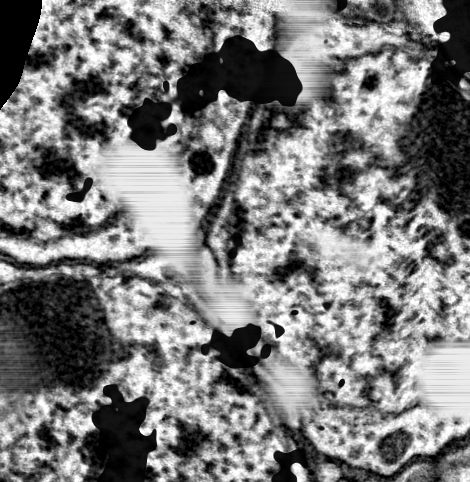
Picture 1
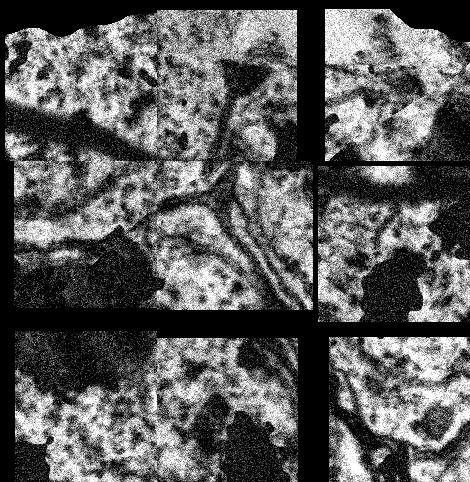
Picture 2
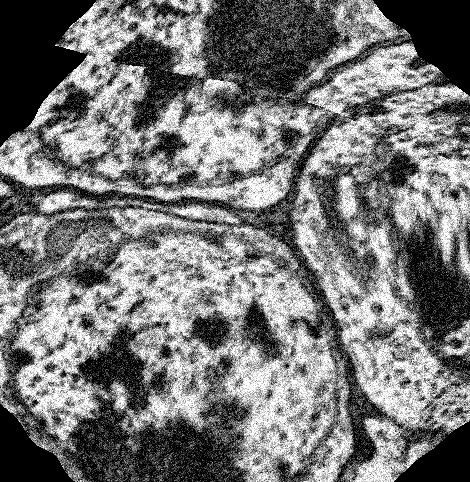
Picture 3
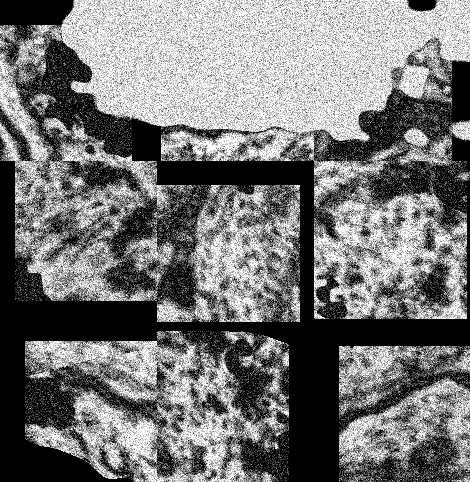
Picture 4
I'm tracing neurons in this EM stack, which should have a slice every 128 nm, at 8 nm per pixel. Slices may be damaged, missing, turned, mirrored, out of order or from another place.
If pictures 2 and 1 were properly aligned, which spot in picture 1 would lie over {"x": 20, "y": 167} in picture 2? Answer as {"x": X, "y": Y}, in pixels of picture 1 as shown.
{"x": 20, "y": 190}

